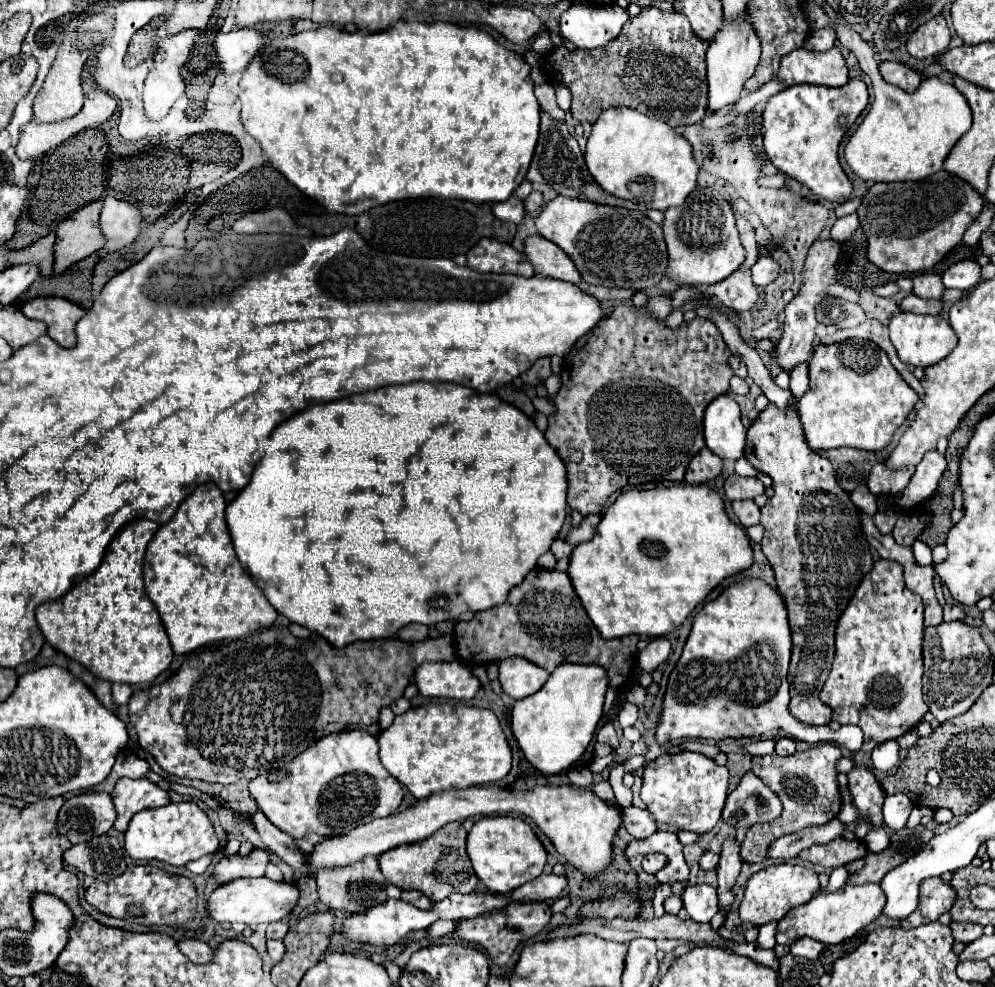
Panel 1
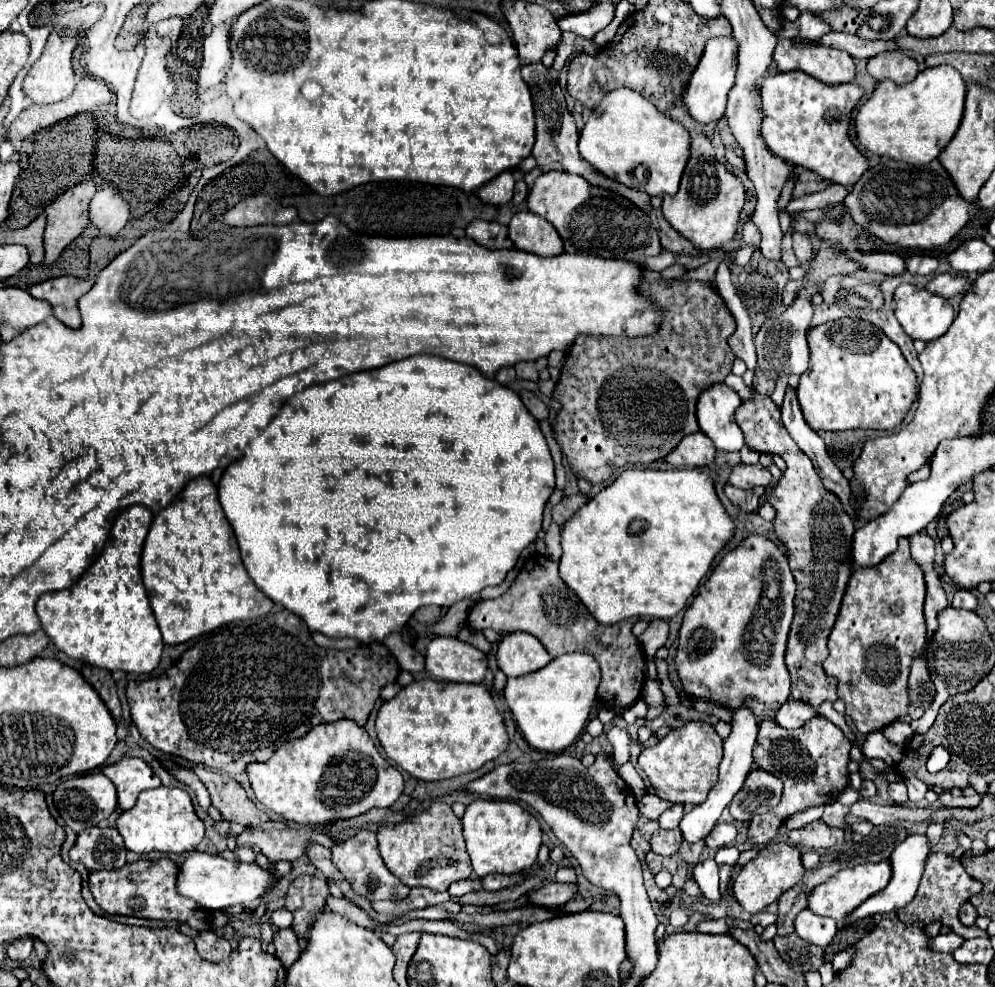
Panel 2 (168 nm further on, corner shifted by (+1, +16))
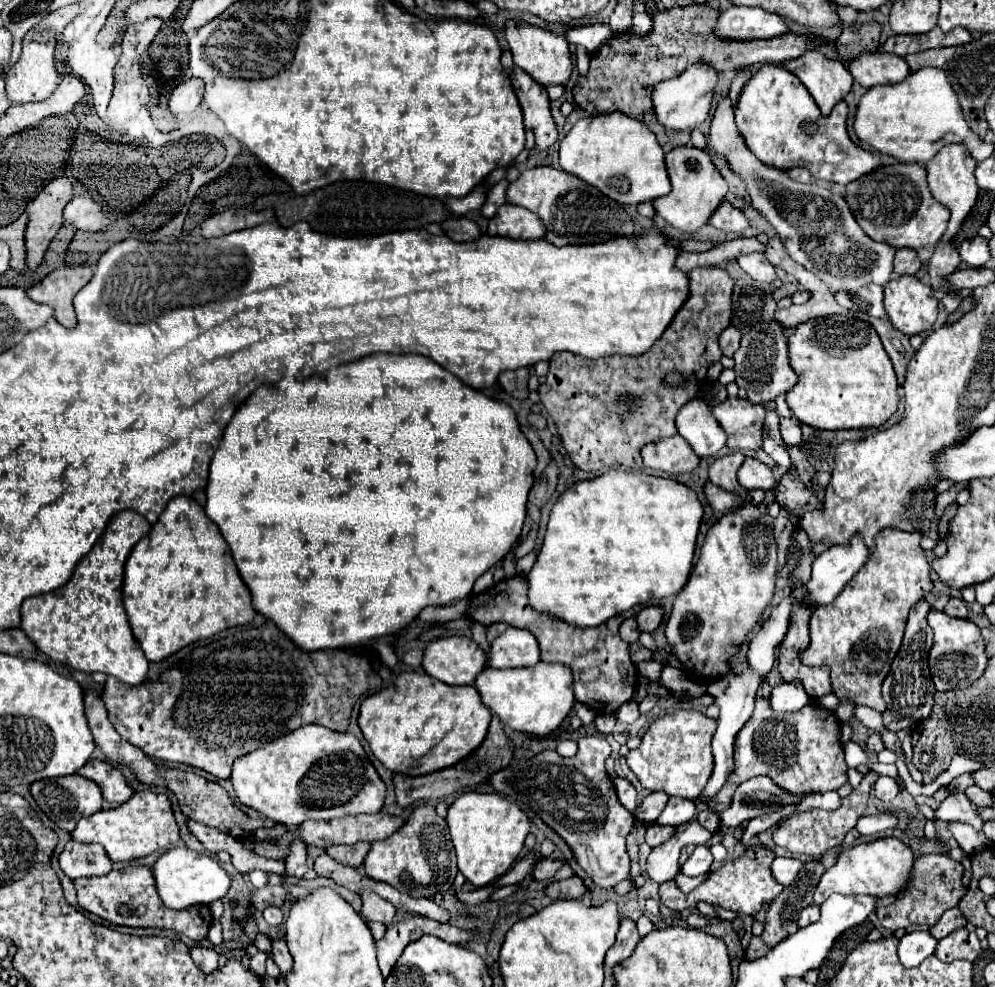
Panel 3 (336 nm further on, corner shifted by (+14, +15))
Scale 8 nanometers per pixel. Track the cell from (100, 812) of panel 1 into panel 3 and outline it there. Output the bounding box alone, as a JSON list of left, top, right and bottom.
[32,773,102,833]

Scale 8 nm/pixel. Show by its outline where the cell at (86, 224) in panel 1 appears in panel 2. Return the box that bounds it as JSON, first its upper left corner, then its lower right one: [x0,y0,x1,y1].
[45,180,95,264]

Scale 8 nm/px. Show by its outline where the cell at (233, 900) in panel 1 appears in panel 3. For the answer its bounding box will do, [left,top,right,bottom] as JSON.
[152,847,230,909]

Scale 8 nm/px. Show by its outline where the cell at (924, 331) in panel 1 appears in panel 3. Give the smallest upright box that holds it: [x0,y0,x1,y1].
[884,275,940,335]

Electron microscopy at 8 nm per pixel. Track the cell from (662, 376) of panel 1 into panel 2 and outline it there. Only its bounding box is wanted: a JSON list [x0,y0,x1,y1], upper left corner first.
[553,274,735,484]

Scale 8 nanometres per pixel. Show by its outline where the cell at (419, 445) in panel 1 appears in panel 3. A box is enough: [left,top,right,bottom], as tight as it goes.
[194,353,536,651]

